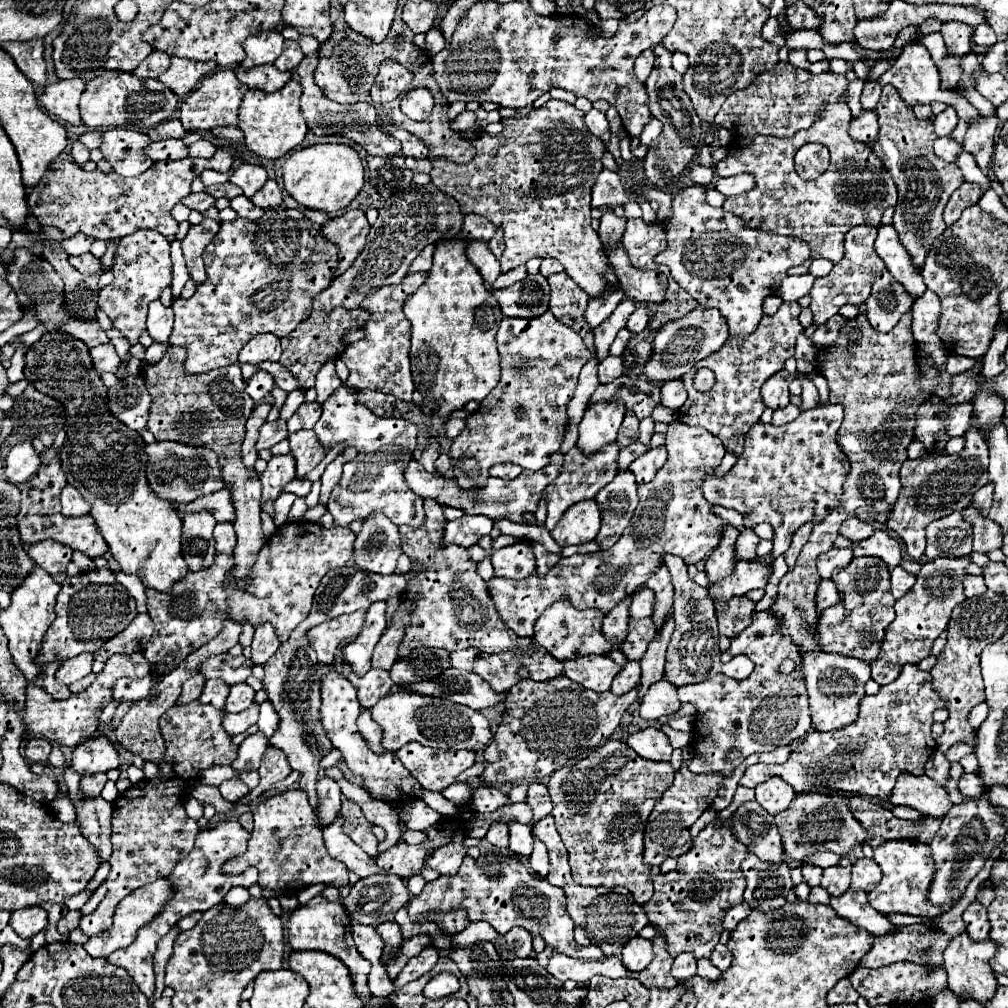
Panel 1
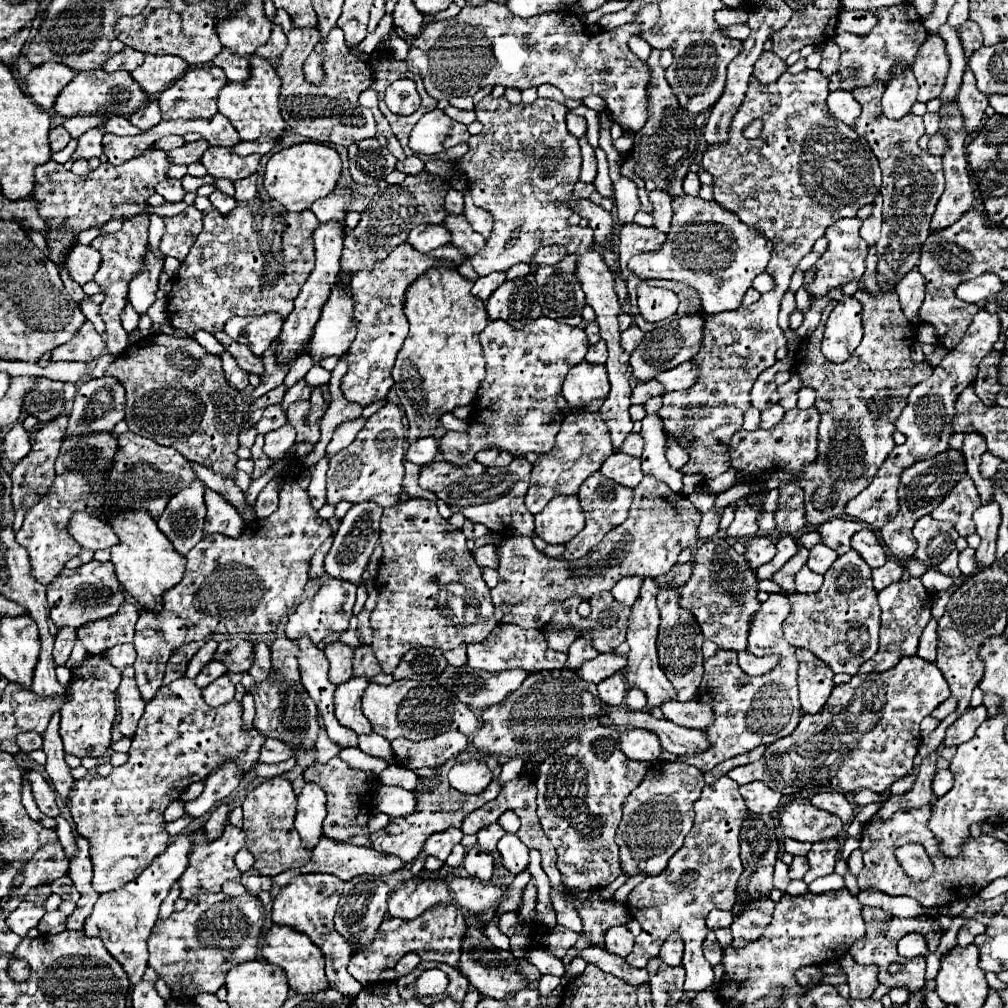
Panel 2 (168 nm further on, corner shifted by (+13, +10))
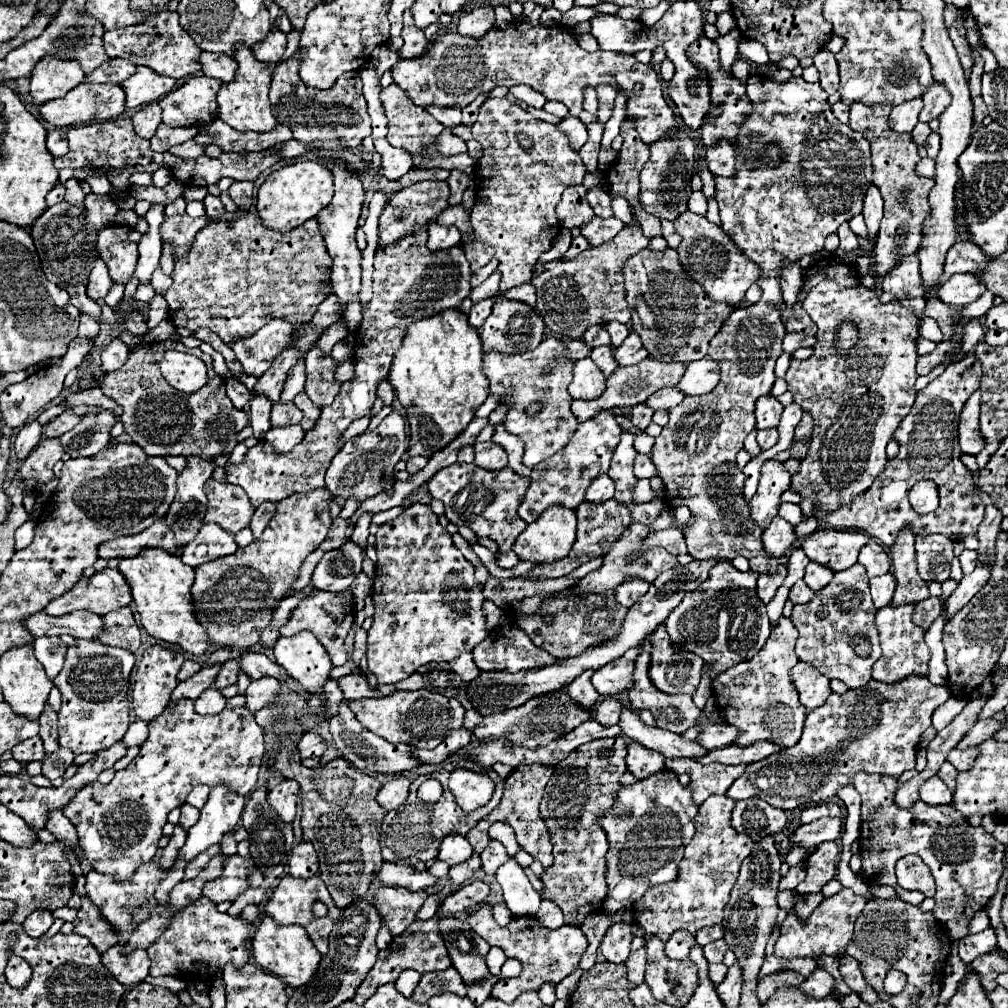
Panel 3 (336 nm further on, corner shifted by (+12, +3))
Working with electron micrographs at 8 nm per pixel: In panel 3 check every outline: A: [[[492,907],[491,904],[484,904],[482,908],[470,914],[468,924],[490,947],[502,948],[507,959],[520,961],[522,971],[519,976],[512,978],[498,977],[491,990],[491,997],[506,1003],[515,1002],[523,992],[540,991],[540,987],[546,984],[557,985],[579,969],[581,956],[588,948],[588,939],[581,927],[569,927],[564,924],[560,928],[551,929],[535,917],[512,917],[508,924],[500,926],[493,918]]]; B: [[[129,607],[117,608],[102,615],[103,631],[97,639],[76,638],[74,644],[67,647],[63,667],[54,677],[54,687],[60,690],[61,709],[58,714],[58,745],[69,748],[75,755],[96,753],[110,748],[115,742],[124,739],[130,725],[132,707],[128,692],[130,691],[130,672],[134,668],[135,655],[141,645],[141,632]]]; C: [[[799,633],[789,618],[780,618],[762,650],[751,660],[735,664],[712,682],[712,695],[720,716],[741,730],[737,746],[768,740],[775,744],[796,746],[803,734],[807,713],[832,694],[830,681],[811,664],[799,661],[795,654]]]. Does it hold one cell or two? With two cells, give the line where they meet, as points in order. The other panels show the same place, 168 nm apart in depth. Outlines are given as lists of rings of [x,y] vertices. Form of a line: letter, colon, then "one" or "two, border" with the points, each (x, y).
A: one
B: two, border (97, 639), (114, 646), (126, 648), (132, 653)
C: two, border (798, 660), (791, 668), (789, 675), (797, 691), (799, 702), (808, 711)

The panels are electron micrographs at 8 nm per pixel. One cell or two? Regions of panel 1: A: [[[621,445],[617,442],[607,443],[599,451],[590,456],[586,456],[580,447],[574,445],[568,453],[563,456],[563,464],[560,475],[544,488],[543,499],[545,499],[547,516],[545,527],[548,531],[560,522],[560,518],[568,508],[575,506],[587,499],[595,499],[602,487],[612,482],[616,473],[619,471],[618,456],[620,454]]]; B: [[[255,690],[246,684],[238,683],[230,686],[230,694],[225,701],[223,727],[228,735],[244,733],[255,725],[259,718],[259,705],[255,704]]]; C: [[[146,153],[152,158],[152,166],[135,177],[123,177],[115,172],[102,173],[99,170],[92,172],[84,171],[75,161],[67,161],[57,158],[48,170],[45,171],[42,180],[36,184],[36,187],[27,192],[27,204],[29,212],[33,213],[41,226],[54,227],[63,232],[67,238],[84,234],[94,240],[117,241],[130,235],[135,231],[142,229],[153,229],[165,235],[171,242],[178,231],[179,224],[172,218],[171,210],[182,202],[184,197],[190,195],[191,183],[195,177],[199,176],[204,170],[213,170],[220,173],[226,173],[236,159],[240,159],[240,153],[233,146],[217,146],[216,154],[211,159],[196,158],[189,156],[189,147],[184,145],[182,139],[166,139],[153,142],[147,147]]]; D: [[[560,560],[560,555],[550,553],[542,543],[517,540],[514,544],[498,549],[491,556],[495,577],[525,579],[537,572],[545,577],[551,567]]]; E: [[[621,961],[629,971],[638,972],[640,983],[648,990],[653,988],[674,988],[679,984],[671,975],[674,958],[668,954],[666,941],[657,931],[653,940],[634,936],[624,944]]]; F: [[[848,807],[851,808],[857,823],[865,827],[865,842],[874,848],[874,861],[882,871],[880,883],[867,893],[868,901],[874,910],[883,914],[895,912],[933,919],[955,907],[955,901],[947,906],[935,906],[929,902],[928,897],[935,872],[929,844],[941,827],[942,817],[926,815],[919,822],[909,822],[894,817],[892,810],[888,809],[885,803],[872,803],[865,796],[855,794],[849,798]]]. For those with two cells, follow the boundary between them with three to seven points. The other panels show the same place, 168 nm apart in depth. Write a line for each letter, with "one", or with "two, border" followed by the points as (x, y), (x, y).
A: one
B: two, border (254, 704), (240, 712), (225, 713)
C: two, border (189, 156), (171, 159), (153, 162)
D: two, border (529, 542), (535, 559), (536, 571)
E: two, border (652, 940), (653, 958), (645, 968), (638, 972)
F: two, border (928, 844), (922, 840), (911, 838), (889, 839), (874, 848)

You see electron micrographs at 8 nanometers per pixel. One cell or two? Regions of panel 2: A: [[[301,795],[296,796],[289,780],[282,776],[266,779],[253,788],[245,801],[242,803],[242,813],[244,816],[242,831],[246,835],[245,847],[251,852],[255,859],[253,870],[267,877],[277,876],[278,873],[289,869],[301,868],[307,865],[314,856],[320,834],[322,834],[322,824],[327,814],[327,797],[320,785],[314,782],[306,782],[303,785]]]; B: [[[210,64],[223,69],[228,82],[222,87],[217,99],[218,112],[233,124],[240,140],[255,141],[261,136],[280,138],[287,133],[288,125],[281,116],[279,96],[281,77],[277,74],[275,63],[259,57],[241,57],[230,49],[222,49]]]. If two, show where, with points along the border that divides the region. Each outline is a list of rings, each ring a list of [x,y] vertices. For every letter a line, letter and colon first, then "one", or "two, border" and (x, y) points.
A: two, border (297, 796), (293, 825), (304, 843), (313, 848)
B: two, border (252, 57), (250, 59), (250, 74), (248, 77), (242, 81), (228, 82)

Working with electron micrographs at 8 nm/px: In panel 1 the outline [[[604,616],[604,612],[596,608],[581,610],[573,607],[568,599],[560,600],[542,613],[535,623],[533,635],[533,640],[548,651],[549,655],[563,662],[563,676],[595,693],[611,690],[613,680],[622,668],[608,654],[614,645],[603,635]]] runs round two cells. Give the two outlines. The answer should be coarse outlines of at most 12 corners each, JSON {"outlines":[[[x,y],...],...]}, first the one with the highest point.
{"outlines":[[[547,607],[533,640],[560,662],[607,654],[604,612]],[[608,653],[565,660],[563,676],[595,693],[622,668]]]}

